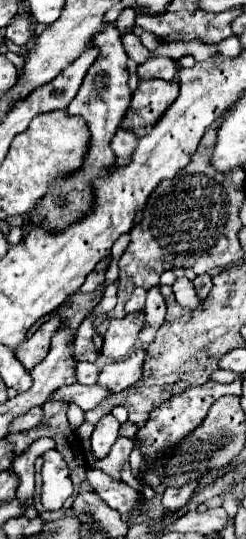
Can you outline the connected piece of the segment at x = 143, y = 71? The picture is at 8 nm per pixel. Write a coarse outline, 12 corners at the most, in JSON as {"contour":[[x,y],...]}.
{"contour":[[149,58],[137,68],[139,80],[171,80],[177,62]]}

